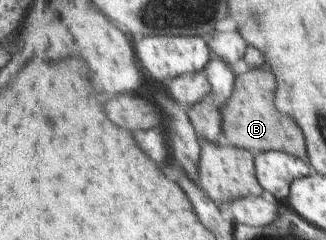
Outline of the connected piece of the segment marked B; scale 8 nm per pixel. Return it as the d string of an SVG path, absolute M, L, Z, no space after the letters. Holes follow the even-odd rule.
M267 65L257 70L245 67L240 71L229 102L221 108L224 139L237 148L249 150L254 157L269 151L285 151L299 158L309 156L303 130L295 124L293 118L281 114L277 108L277 87L277 77ZM287 120L291 120L289 126Z

